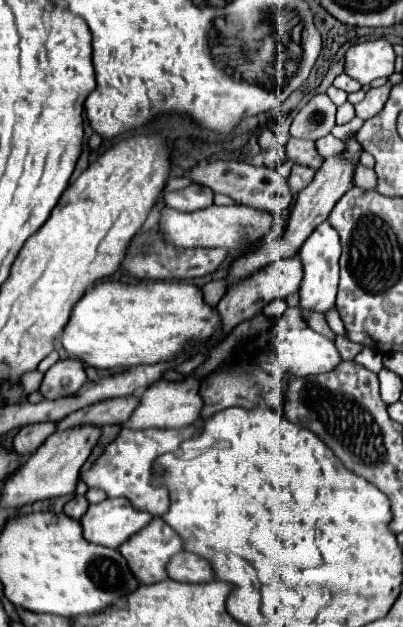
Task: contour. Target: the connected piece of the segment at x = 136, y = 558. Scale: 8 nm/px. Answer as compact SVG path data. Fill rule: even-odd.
M153 518L145 530L119 546L131 572L141 584L157 584L169 578L169 560L183 550L183 540L161 518Z

